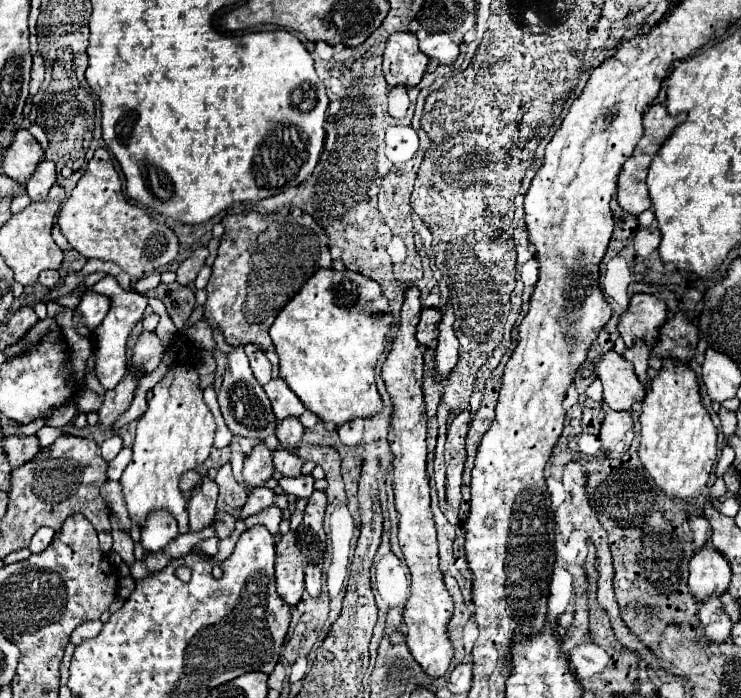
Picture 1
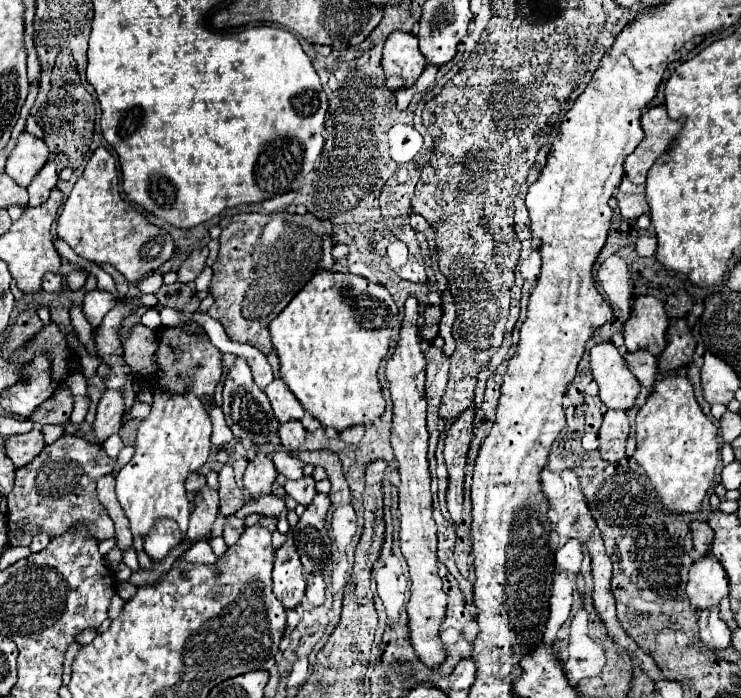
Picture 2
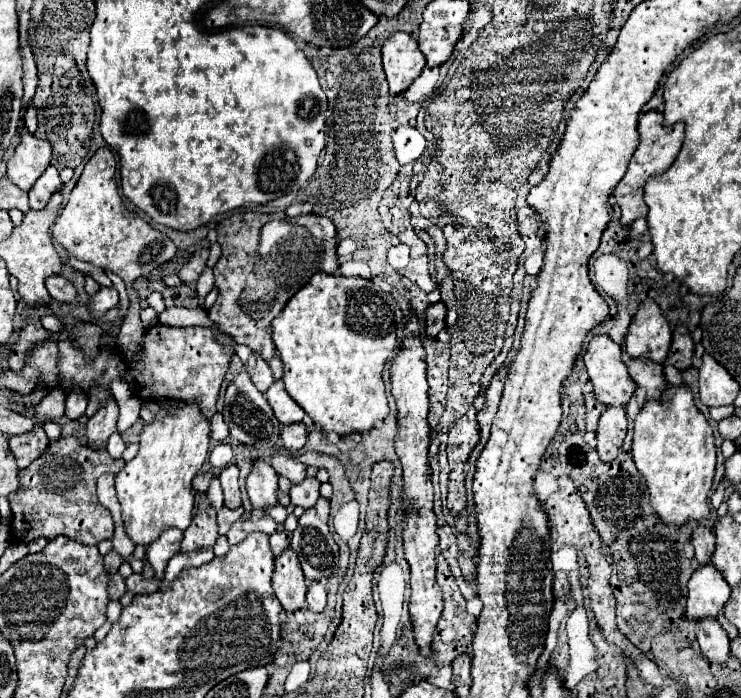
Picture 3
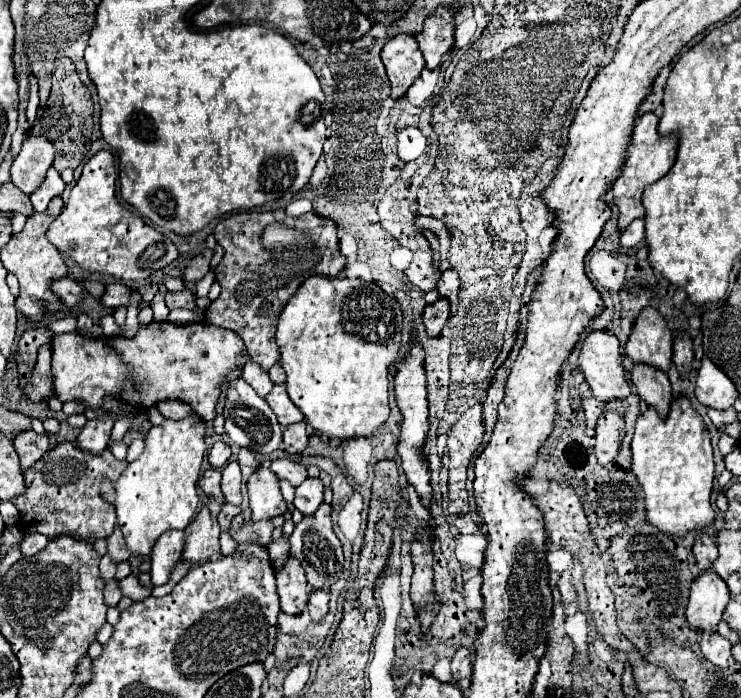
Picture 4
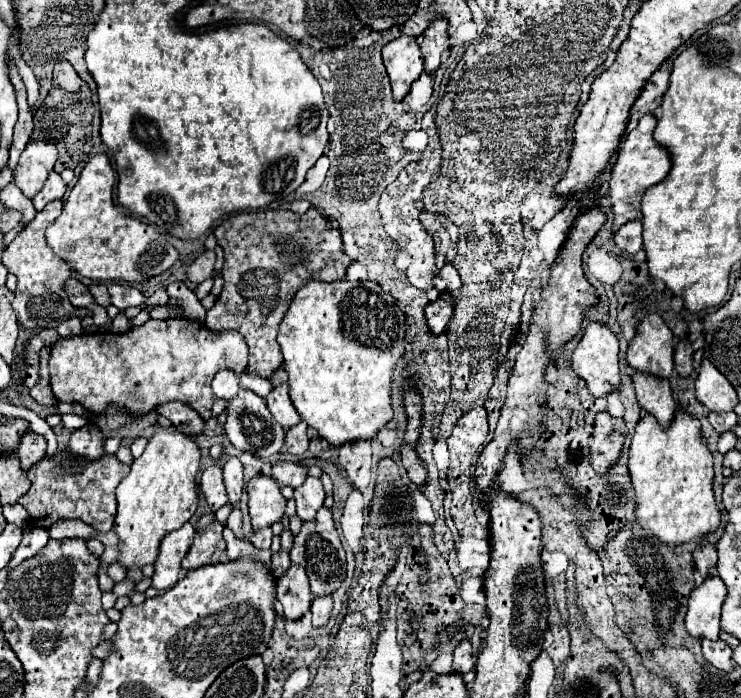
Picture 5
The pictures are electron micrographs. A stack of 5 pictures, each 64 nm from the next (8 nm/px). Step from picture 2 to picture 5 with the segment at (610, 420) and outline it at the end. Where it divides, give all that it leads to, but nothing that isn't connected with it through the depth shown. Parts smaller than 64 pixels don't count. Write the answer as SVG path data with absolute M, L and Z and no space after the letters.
M608 412L596 414L590 452L592 452L592 468L598 474L604 474L618 460L626 432L628 430L622 418L614 418Z

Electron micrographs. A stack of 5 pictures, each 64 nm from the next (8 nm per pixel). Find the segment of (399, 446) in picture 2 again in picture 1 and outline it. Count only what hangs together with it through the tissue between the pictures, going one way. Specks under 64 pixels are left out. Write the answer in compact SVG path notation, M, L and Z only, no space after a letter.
M416 286L406 288L404 304L400 312L398 332L392 342L392 348L382 364L382 380L392 398L392 426L388 442L394 454L392 466L392 486L394 502L400 514L400 548L406 558L406 564L412 574L412 594L404 606L402 620L406 624L406 646L414 660L430 678L440 678L454 658L454 648L448 638L448 622L454 614L454 602L450 592L444 586L442 572L438 568L438 542L436 526L430 510L430 488L426 474L426 408L422 396L422 352L416 340L416 326L420 320L420 290Z

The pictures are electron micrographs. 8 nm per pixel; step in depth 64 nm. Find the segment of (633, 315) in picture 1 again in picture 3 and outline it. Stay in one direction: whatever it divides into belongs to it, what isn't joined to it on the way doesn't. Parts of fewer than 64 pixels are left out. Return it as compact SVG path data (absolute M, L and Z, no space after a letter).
M644 300L626 332L626 352L634 358L646 356L654 362L664 362L670 352L670 324L662 316L654 300Z

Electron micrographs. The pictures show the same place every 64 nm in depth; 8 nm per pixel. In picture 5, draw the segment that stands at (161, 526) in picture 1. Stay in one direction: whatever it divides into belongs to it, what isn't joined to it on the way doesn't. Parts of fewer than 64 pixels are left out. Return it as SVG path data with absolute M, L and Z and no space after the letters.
M188 522L176 532L164 536L160 544L160 556L154 564L152 588L166 590L172 588L180 580L180 562L188 554L188 548L194 538L194 526Z

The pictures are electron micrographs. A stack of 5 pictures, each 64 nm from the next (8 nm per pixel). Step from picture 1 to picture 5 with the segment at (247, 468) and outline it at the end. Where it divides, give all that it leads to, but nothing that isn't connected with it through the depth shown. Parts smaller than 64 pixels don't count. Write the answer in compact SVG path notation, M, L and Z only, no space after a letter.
M258 474L254 476L248 486L248 496L250 496L250 518L254 528L266 528L278 522L284 516L286 508L286 498L280 494L280 486L272 476Z

